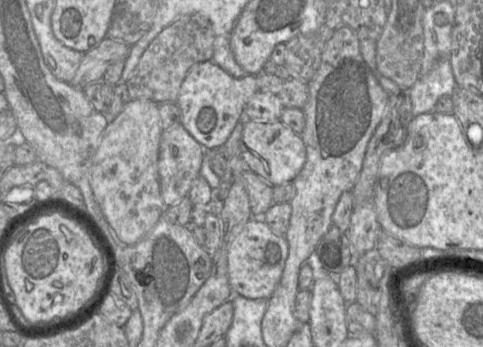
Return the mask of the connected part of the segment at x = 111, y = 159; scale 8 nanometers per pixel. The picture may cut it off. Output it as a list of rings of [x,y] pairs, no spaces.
[[[148,99],[130,100],[106,127],[93,158],[90,183],[118,244],[134,245],[156,225],[166,206],[158,174],[163,128],[159,104]]]

